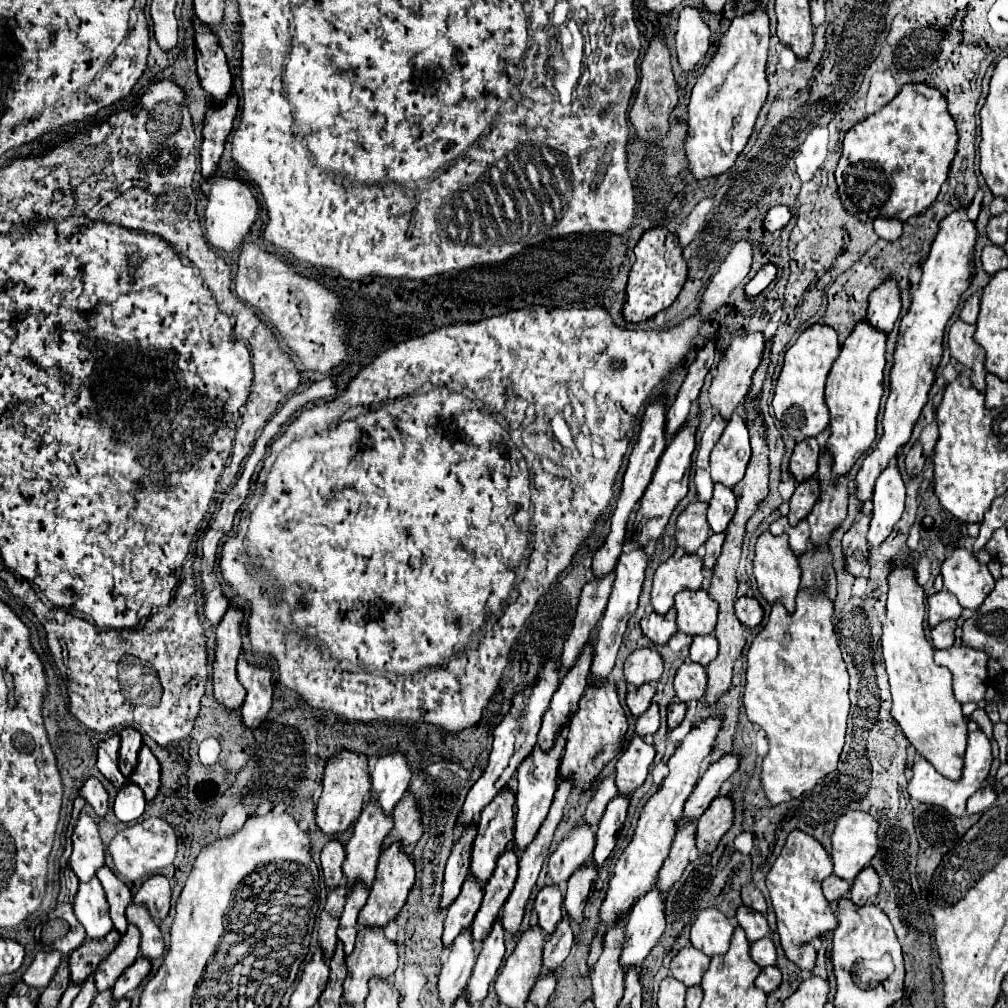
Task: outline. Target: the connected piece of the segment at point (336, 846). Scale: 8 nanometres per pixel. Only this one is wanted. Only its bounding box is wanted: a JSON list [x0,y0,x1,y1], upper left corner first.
[321,840,345,888]

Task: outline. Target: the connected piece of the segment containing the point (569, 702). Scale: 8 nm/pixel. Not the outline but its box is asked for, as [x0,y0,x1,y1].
[537,642,593,750]

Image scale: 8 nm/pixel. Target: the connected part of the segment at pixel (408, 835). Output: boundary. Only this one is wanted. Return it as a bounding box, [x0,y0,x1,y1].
[387,794,423,848]

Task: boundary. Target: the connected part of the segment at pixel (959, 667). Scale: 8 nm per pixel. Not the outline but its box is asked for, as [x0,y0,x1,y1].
[935,646,987,702]

